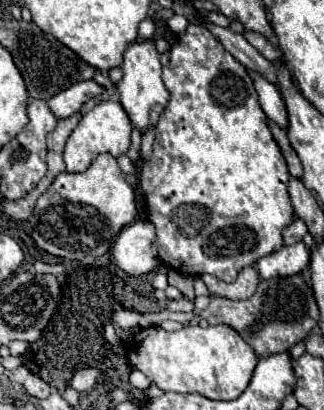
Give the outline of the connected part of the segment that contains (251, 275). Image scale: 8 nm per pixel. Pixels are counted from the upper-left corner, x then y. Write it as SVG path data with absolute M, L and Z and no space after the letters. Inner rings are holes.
M248 266L248 268L240 270L238 278L230 284L226 284L214 276L208 276L208 274L204 274L202 280L206 282L212 296L222 296L228 300L246 300L256 292L256 286L260 282L260 274L254 266Z

